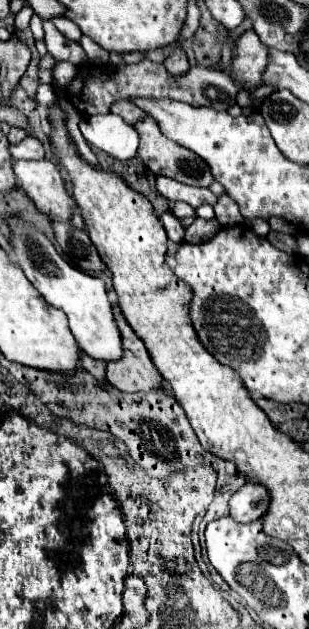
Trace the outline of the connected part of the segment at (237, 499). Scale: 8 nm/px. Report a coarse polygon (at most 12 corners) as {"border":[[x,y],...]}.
{"border":[[247,480],[229,500],[231,518],[253,522],[267,512],[269,492]]}

